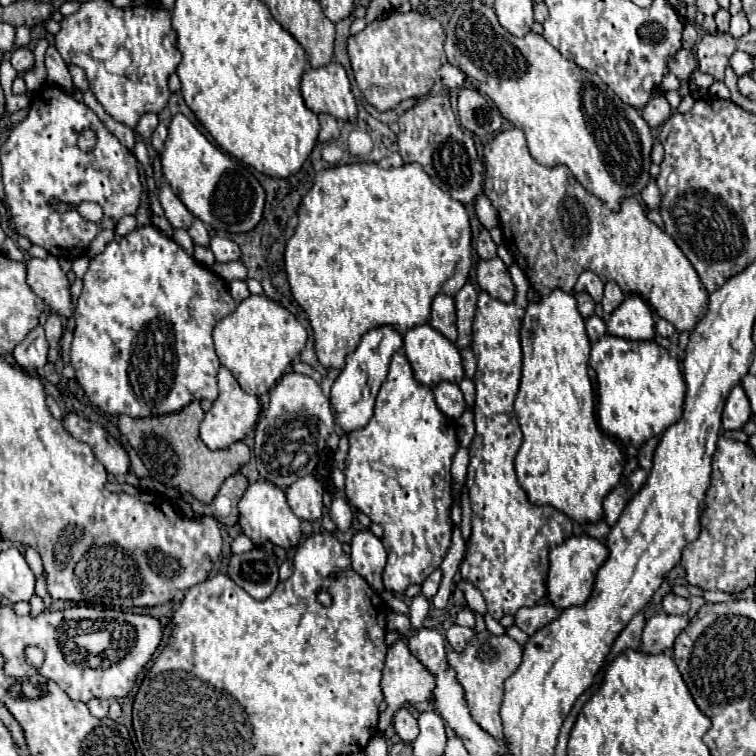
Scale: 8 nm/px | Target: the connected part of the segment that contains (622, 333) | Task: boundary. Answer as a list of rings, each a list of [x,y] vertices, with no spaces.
[[[636,294],[628,296],[624,304],[610,314],[606,326],[610,334],[628,340],[652,340],[656,334],[654,316],[648,302]]]

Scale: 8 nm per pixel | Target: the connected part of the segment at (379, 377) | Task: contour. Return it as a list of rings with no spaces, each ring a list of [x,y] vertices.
[[[378,326],[368,330],[362,336],[358,348],[346,356],[346,366],[342,368],[340,376],[334,380],[334,386],[330,390],[330,402],[336,412],[336,422],[342,426],[346,434],[366,426],[368,420],[372,418],[374,398],[388,374],[388,364],[392,354],[400,348],[402,348],[402,334],[394,326]]]

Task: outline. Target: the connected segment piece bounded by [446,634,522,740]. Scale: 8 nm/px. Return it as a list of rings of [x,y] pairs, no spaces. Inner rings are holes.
[[[474,634],[468,648],[464,648],[464,652],[450,650],[446,654],[446,660],[450,668],[456,672],[458,684],[464,688],[464,700],[468,704],[474,722],[496,740],[502,740],[502,722],[498,712],[504,694],[504,680],[518,668],[522,660],[522,646],[506,634],[496,638],[490,634],[486,638],[482,634]]]

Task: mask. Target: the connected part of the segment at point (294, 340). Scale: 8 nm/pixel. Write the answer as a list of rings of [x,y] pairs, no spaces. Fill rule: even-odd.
[[[248,296],[230,316],[216,324],[214,346],[220,364],[232,372],[240,388],[248,394],[260,396],[276,384],[290,362],[300,354],[306,344],[306,336],[304,326],[286,308],[266,296]]]

